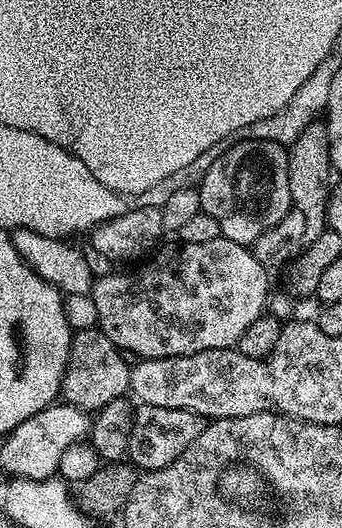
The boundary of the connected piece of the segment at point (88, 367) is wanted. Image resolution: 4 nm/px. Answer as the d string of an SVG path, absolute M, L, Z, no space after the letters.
M100 328L76 331L61 385L64 401L86 412L96 412L111 404L111 400L126 397L130 393L131 366L125 361L127 358L123 351L115 344L111 344L111 340L107 340L107 336Z

